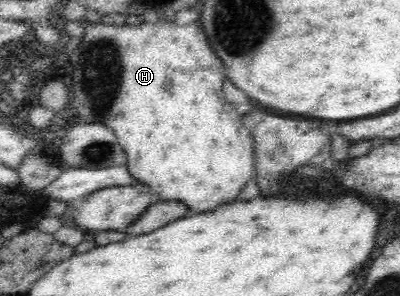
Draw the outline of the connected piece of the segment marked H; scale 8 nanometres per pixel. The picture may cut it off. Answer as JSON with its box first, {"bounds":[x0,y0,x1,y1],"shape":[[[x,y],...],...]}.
{"bounds":[70,16,255,213],"shape":[[[89,16],[86,21],[80,21],[85,27],[85,34],[80,37],[81,44],[74,53],[70,55],[70,63],[74,67],[74,85],[70,87],[73,92],[72,105],[77,113],[77,119],[89,123],[100,123],[114,132],[120,147],[127,155],[128,173],[137,181],[142,181],[144,185],[148,185],[152,191],[158,193],[160,201],[181,201],[189,207],[190,213],[206,213],[206,211],[214,211],[224,203],[230,203],[234,199],[238,199],[242,187],[250,181],[254,176],[255,166],[252,165],[252,157],[254,155],[254,144],[252,133],[244,127],[242,115],[236,113],[236,109],[224,101],[225,95],[222,95],[222,81],[226,79],[224,65],[222,61],[212,53],[212,49],[208,47],[206,35],[200,27],[200,21],[191,22],[188,25],[175,24],[172,18],[159,20],[154,25],[142,23],[138,26],[124,25],[105,25],[97,17]]]}

